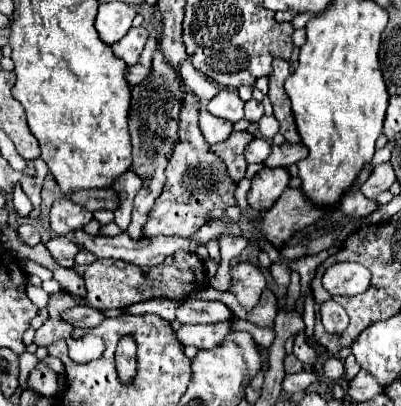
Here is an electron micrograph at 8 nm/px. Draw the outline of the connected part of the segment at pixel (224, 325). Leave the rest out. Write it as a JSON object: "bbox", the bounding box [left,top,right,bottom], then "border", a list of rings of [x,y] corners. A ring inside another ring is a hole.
{"bbox":[176,320,232,348],"border":[[[232,320],[216,322],[216,324],[202,324],[202,326],[184,324],[176,330],[176,338],[184,346],[192,344],[196,348],[216,348],[224,342],[226,334],[230,332],[232,332]]]}

